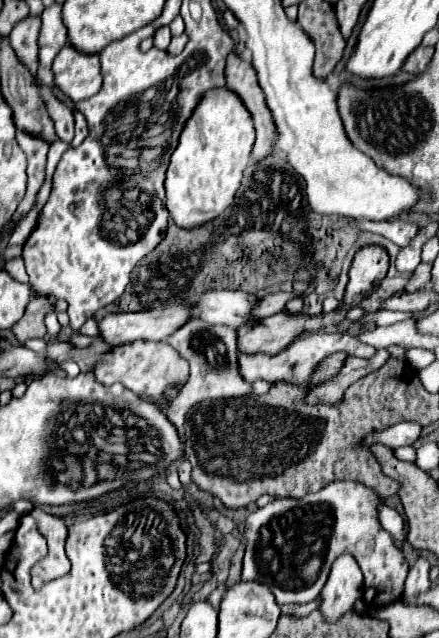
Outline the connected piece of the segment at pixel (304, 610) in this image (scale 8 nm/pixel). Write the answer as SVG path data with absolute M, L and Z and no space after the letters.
M320 597L314 599L312 603L308 603L308 605L284 605L284 607L282 607L282 615L306 617L306 615L310 615L314 609L318 609L318 605L320 605Z

